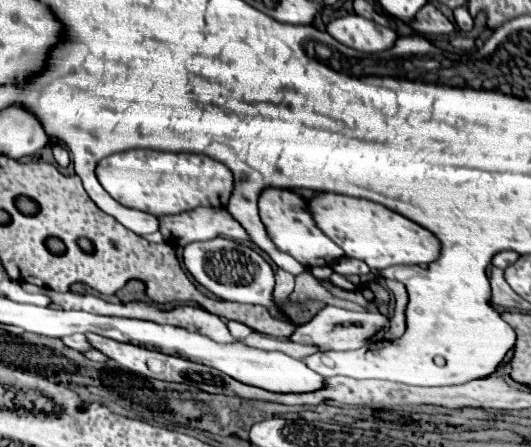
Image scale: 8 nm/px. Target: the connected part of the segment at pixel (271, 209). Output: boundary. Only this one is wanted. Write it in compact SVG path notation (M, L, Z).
M264 189L260 199L258 199L258 209L260 209L260 219L266 227L268 237L272 239L272 243L292 255L294 259L298 259L300 263L314 267L314 265L330 265L332 261L340 259L344 255L344 251L332 243L324 233L320 233L320 229L314 225L314 219L306 207L306 199L302 199L300 195L288 191L288 189Z

